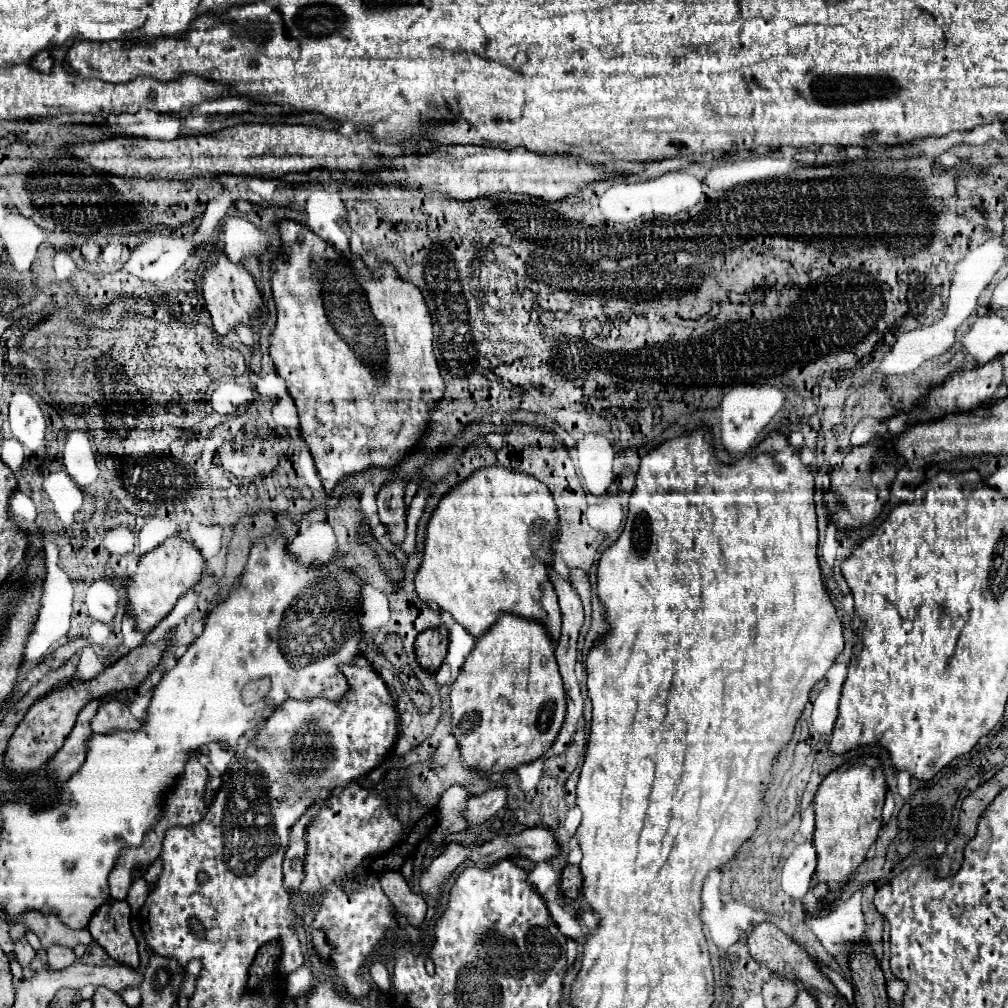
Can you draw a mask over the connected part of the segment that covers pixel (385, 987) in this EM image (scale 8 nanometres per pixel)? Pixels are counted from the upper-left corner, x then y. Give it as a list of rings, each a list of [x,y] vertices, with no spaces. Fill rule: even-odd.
[[[376,962],[370,967],[370,974],[374,983],[385,993],[390,993],[391,976],[383,963]]]

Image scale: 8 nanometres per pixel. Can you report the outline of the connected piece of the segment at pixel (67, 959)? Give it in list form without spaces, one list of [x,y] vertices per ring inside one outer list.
[[[52,946],[48,952],[48,968],[50,970],[64,970],[76,961],[73,949],[65,946]]]

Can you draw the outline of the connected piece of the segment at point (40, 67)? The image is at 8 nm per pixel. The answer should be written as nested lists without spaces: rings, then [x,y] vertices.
[[[44,50],[44,52],[38,52],[34,58],[32,58],[32,64],[34,64],[34,68],[38,70],[38,72],[44,72],[44,74],[48,74],[52,68],[54,68],[54,56],[48,52],[48,50]]]

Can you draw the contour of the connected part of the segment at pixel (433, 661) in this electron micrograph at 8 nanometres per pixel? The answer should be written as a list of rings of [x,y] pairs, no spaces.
[[[438,630],[422,632],[416,638],[414,652],[420,668],[424,668],[426,672],[436,672],[448,652],[448,632],[438,632]]]

